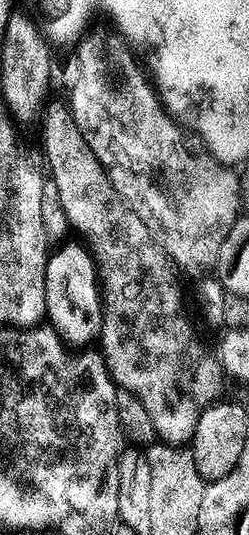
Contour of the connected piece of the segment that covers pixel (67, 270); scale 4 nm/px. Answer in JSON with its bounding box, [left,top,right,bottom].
[45,240,103,348]

